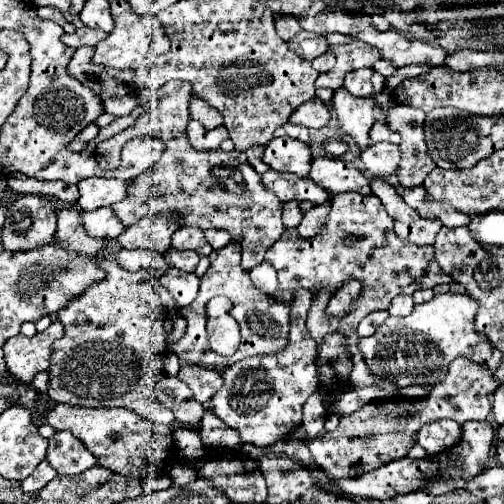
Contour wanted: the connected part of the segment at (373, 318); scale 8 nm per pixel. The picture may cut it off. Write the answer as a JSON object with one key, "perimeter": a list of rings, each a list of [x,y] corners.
{"perimeter":[[[386,310],[368,314],[368,316],[360,322],[360,326],[358,326],[358,334],[360,334],[360,336],[372,336],[372,334],[376,332],[376,328],[378,328],[386,318],[388,318],[388,312],[386,312]]]}

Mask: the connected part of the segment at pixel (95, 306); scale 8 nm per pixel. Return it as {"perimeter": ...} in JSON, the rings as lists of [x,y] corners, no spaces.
{"perimeter":[[[110,240],[108,246],[96,254],[100,268],[106,270],[108,276],[92,284],[82,296],[56,314],[66,334],[52,344],[48,396],[54,402],[88,408],[122,406],[150,422],[172,424],[174,414],[164,408],[154,394],[154,386],[166,376],[166,332],[162,326],[166,310],[160,304],[158,286],[150,272],[122,270],[114,258],[122,246],[112,244],[118,242]]]}

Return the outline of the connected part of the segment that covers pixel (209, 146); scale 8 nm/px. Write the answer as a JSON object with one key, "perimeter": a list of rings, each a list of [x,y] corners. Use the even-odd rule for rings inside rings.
{"perimeter":[[[191,120],[187,126],[187,136],[196,150],[216,150],[228,138],[228,130],[224,126],[206,130],[199,121]]]}

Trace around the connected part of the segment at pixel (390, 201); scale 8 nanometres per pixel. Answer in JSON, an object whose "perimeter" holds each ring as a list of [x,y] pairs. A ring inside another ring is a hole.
{"perimeter":[[[374,178],[370,180],[370,188],[372,194],[380,198],[388,214],[394,218],[394,230],[398,238],[414,242],[418,246],[426,246],[434,242],[438,230],[442,228],[442,222],[438,218],[422,218],[416,210],[408,208],[402,196],[396,194],[396,188],[386,180]]]}

